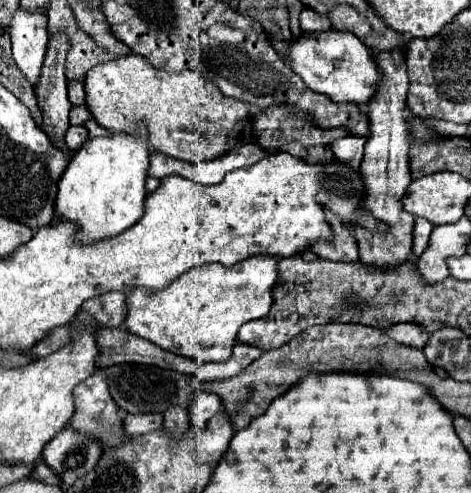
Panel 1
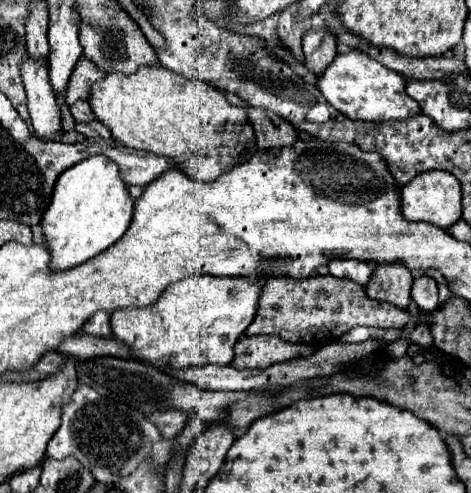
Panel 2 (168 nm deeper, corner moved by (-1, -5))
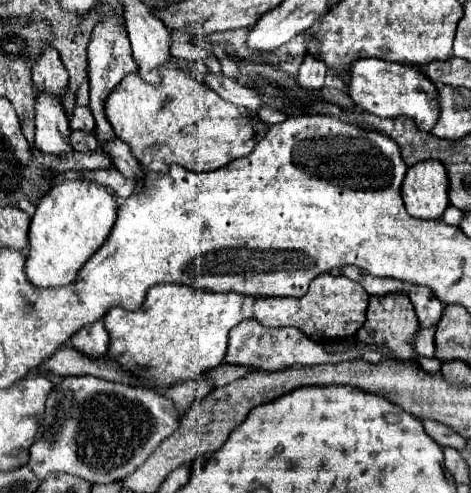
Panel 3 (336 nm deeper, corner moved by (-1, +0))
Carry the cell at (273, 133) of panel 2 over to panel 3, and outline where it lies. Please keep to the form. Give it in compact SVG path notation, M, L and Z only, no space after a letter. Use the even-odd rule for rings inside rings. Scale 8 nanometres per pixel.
M192 73L198 81L210 85L224 101L228 103L234 103L238 107L244 107L246 111L252 111L254 115L258 115L260 107L264 107L264 101L248 87L240 85L236 79L230 79L226 75L214 75L214 73L208 73L208 75L202 75L202 73Z

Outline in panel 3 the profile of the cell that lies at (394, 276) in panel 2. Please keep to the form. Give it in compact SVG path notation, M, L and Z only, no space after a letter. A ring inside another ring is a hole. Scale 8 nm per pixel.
M388 293L382 297L372 295L368 313L366 313L366 323L358 331L358 339L362 343L388 345L396 359L408 361L408 359L414 359L412 351L408 351L408 335L412 335L412 331L416 331L416 327L418 327L418 317L416 317L416 311L414 311L408 295L404 295L404 293Z

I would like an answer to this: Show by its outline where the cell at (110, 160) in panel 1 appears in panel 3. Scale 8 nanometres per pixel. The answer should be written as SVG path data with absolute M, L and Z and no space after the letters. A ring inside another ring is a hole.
M90 179L56 183L38 205L30 223L30 251L26 275L36 287L60 287L76 279L80 267L102 247L118 217L118 201L110 187Z

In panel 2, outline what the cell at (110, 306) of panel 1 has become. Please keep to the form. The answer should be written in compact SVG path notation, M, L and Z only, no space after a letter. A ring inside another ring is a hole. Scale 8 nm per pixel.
M96 312L84 326L82 330L90 336L100 336L100 338L108 338L112 336L110 330L110 314L108 312Z

